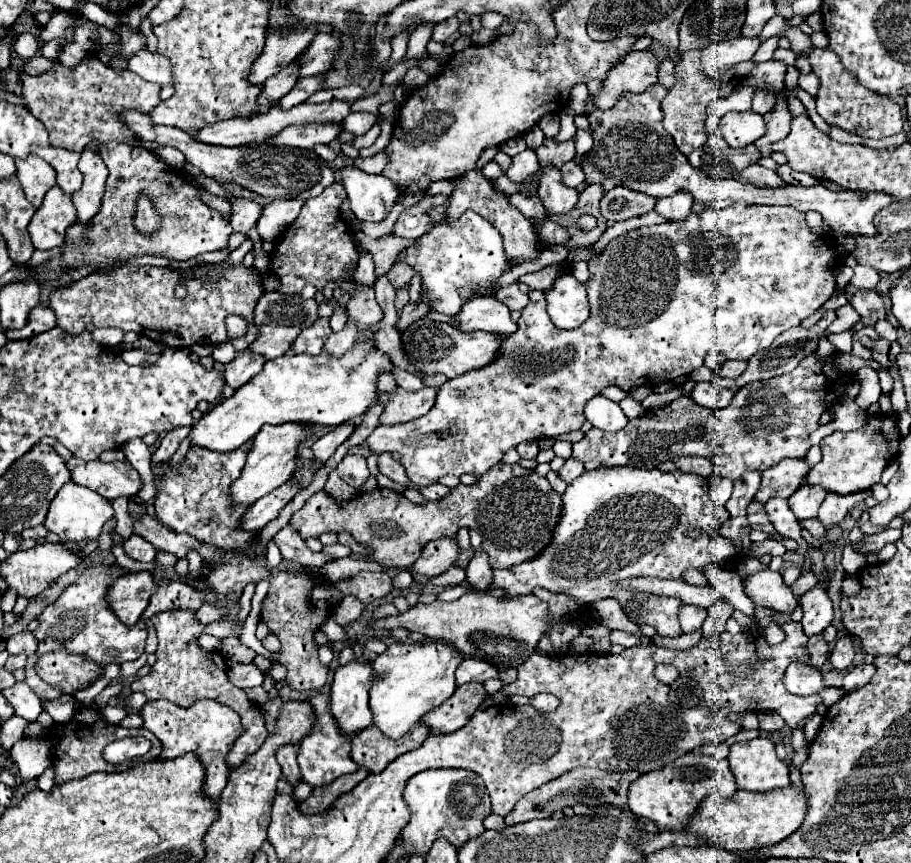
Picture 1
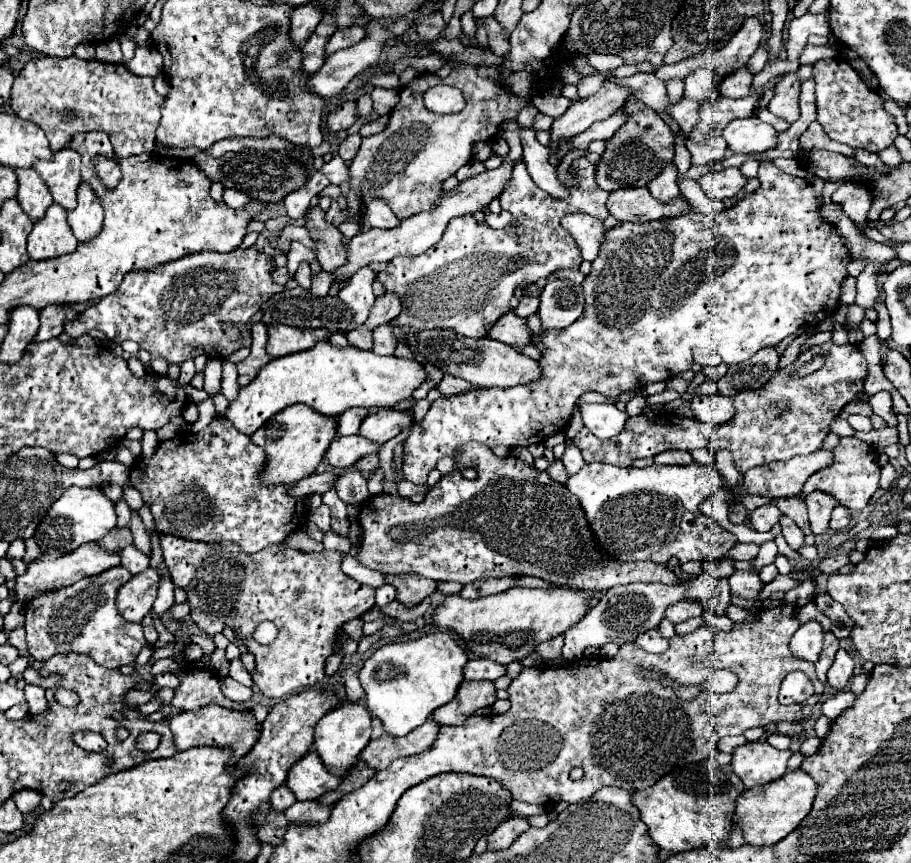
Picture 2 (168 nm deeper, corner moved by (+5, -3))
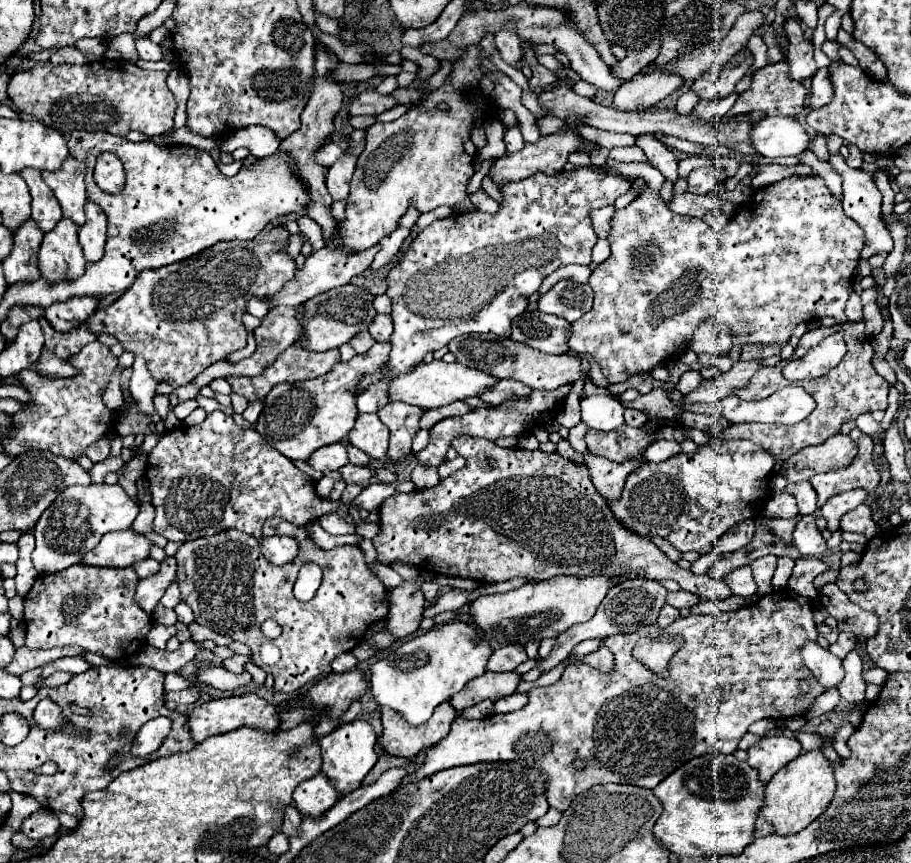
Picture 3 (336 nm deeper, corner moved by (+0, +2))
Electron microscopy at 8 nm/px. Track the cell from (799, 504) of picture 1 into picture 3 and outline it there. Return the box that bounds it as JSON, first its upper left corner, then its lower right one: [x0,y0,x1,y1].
[821,489,869,531]

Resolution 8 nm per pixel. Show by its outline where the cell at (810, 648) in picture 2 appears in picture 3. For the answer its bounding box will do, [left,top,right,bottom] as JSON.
[801,643,843,689]

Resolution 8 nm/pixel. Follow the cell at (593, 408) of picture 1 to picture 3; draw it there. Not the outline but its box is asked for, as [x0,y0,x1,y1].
[581,395,625,431]

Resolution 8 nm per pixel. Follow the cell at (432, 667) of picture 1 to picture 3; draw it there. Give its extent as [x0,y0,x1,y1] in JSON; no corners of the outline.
[371,621,493,725]

